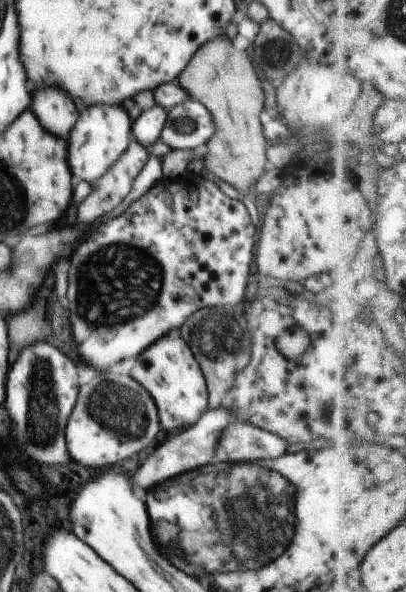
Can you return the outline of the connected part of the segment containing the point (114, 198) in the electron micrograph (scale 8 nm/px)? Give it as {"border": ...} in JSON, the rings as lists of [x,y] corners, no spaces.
{"border":[[[132,138],[116,163],[92,184],[91,193],[78,206],[78,221],[92,223],[118,207],[130,193],[132,183],[144,169],[148,156],[146,148]]]}

